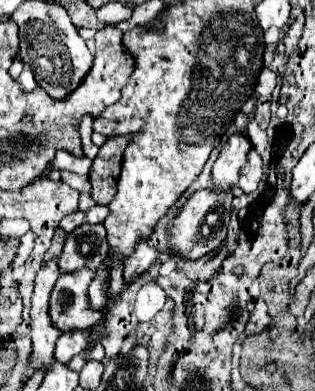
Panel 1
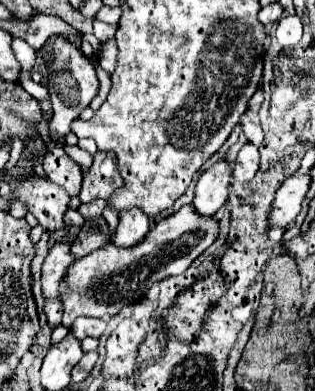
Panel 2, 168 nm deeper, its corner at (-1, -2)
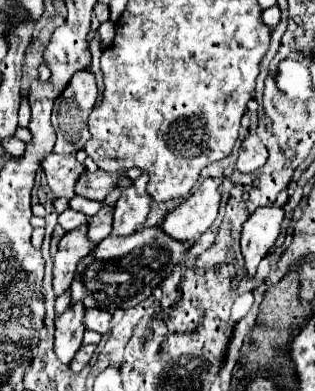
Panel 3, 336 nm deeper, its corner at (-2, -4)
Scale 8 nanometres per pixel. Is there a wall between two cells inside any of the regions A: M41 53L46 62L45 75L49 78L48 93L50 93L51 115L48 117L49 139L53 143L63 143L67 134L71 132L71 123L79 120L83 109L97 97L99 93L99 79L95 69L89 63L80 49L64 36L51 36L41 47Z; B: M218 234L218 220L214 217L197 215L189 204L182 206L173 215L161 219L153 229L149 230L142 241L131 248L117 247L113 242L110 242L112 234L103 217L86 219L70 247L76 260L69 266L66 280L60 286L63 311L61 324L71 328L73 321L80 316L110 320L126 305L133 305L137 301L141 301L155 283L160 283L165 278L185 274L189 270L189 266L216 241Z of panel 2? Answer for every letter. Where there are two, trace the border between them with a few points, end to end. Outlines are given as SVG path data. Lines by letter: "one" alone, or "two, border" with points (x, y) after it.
A: one
B: two, border (110, 242), (93, 250), (76, 259)

